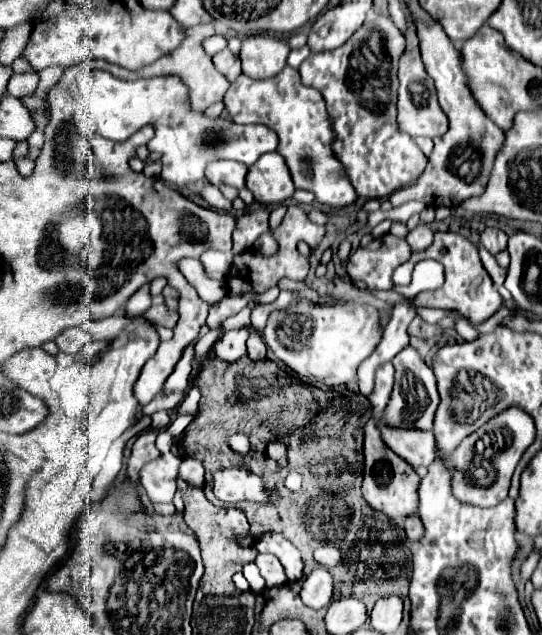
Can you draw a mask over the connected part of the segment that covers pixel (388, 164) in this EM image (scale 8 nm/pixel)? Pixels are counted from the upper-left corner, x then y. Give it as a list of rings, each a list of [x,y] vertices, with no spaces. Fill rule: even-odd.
[[[371,16],[343,46],[329,52],[311,54],[299,68],[303,84],[313,86],[323,94],[327,112],[333,118],[333,130],[337,134],[333,142],[333,150],[337,158],[343,162],[347,176],[357,190],[357,196],[367,200],[389,198],[393,192],[405,188],[407,184],[413,184],[427,164],[427,158],[423,156],[415,140],[411,136],[403,136],[397,132],[395,100],[397,100],[399,82],[395,72],[397,72],[397,60],[403,52],[403,44],[405,44],[403,34],[391,22],[389,16]]]

